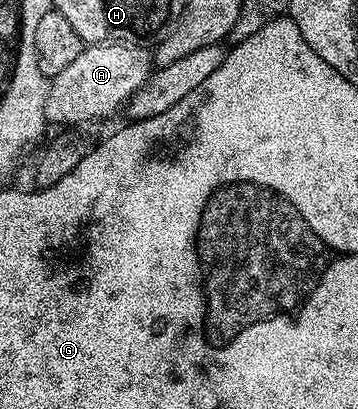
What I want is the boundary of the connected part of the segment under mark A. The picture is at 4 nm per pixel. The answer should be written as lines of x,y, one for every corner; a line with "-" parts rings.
100,42
87,45
55,78
49,79
46,91
46,112
51,123
63,122
66,128
77,127
77,122
90,122
93,118
110,118
121,111
134,93
150,79
152,54
145,45
133,42

